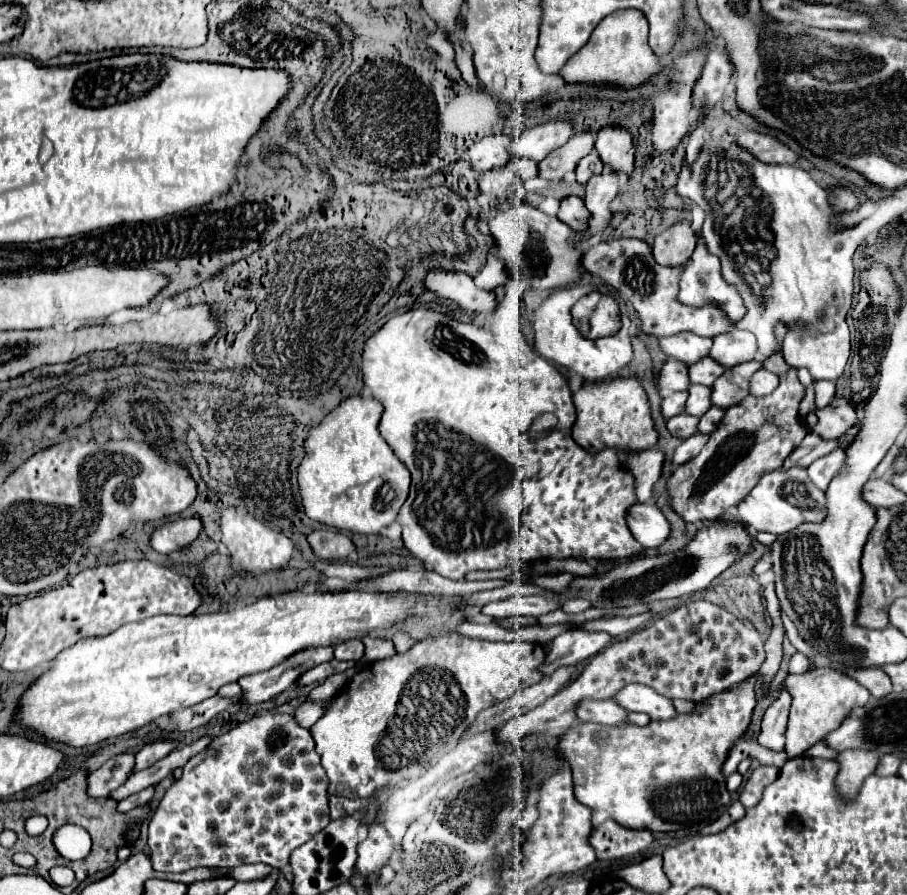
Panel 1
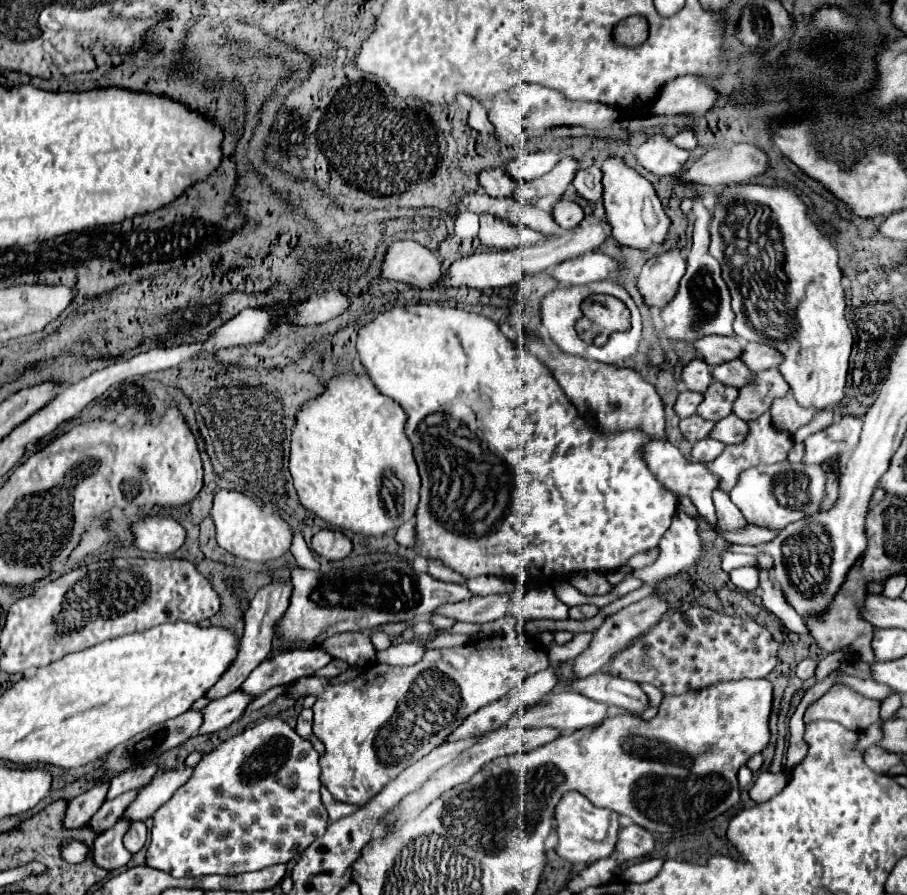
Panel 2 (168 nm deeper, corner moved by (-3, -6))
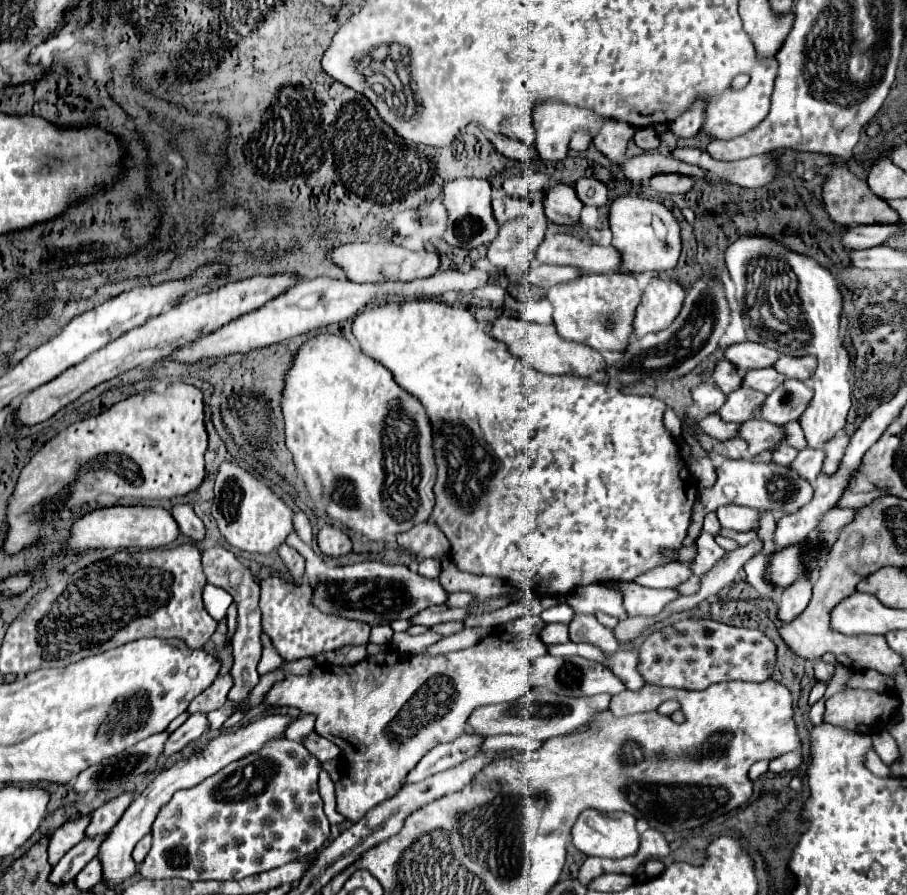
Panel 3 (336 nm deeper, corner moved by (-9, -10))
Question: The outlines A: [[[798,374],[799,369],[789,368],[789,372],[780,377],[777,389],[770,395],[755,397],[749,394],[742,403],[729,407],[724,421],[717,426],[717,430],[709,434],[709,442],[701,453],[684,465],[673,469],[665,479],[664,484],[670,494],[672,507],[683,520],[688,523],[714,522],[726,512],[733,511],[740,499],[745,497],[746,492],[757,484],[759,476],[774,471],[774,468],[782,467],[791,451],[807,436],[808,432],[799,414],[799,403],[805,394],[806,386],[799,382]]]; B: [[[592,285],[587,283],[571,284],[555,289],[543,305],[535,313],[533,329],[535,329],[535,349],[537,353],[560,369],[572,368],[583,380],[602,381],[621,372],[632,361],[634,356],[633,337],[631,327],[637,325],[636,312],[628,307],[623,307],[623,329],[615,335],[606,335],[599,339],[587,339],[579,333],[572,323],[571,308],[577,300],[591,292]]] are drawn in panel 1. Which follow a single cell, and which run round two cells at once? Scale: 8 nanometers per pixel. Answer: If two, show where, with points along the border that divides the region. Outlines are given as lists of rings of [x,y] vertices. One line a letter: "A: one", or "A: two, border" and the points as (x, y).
A: one
B: one

